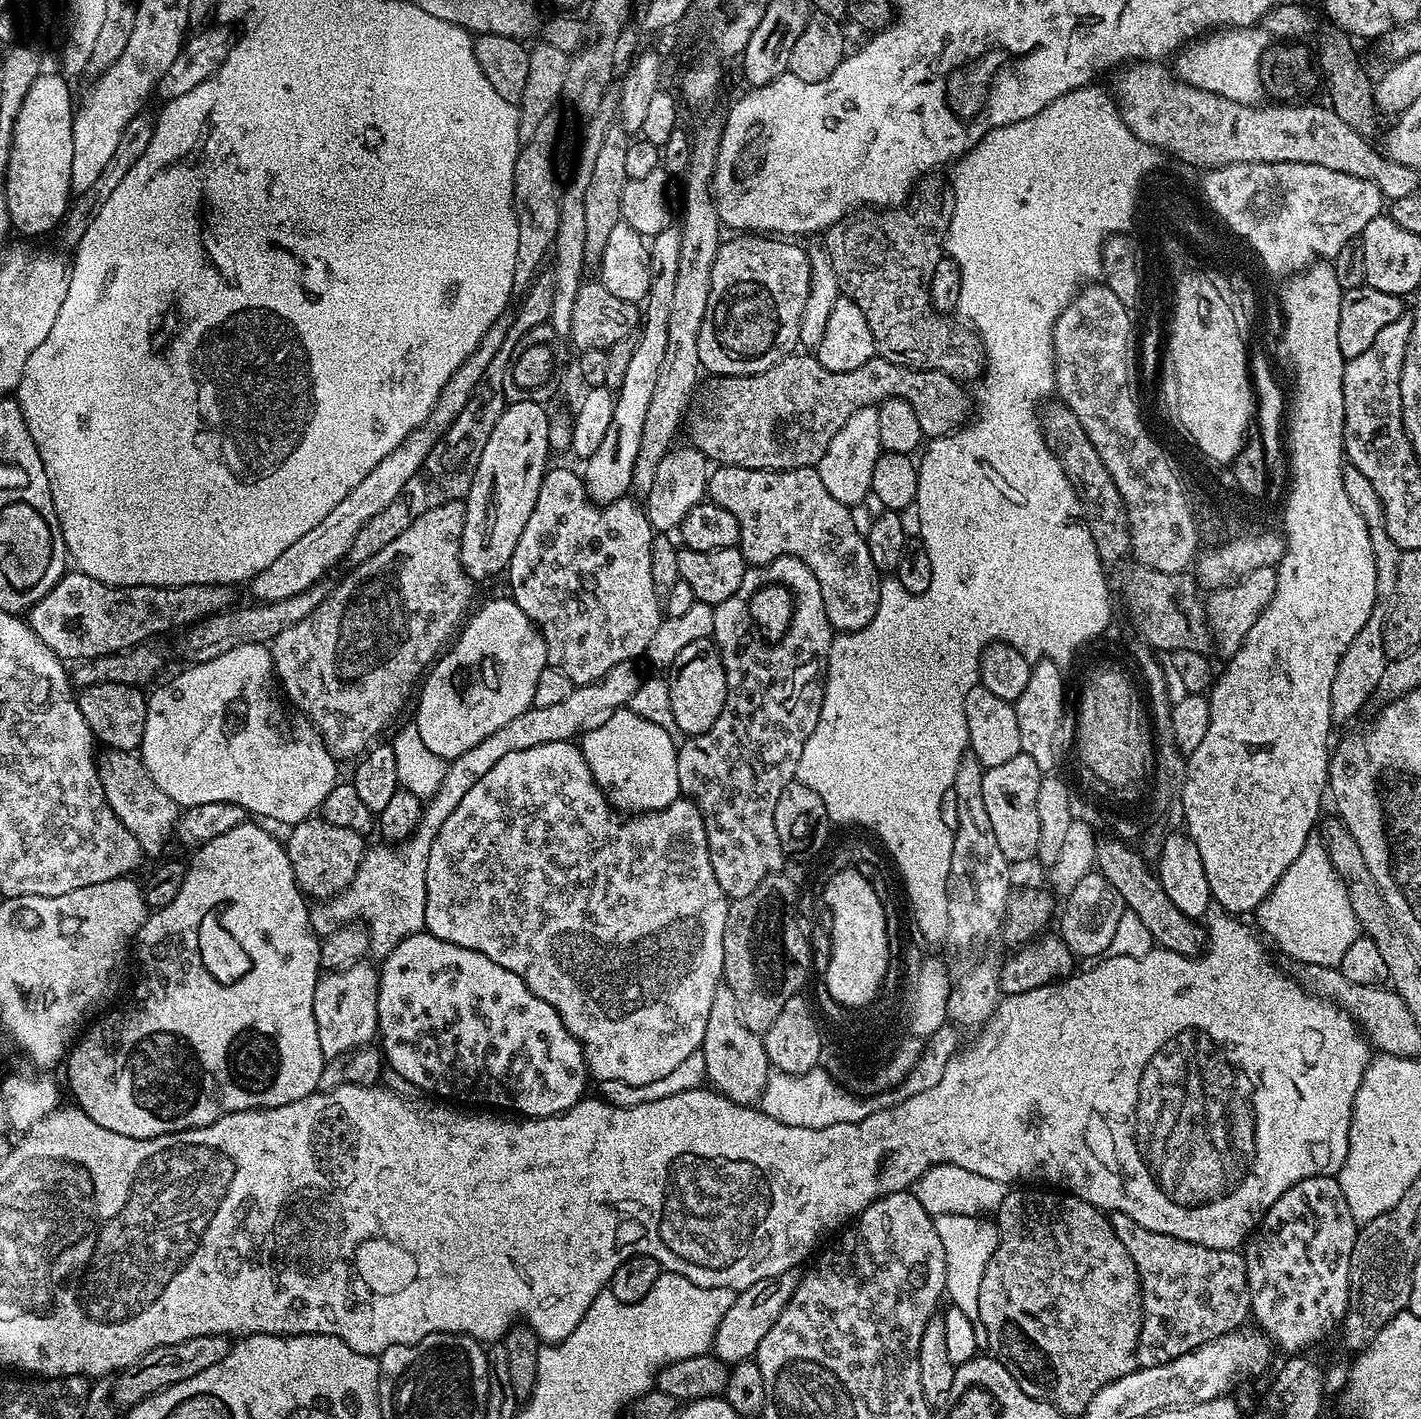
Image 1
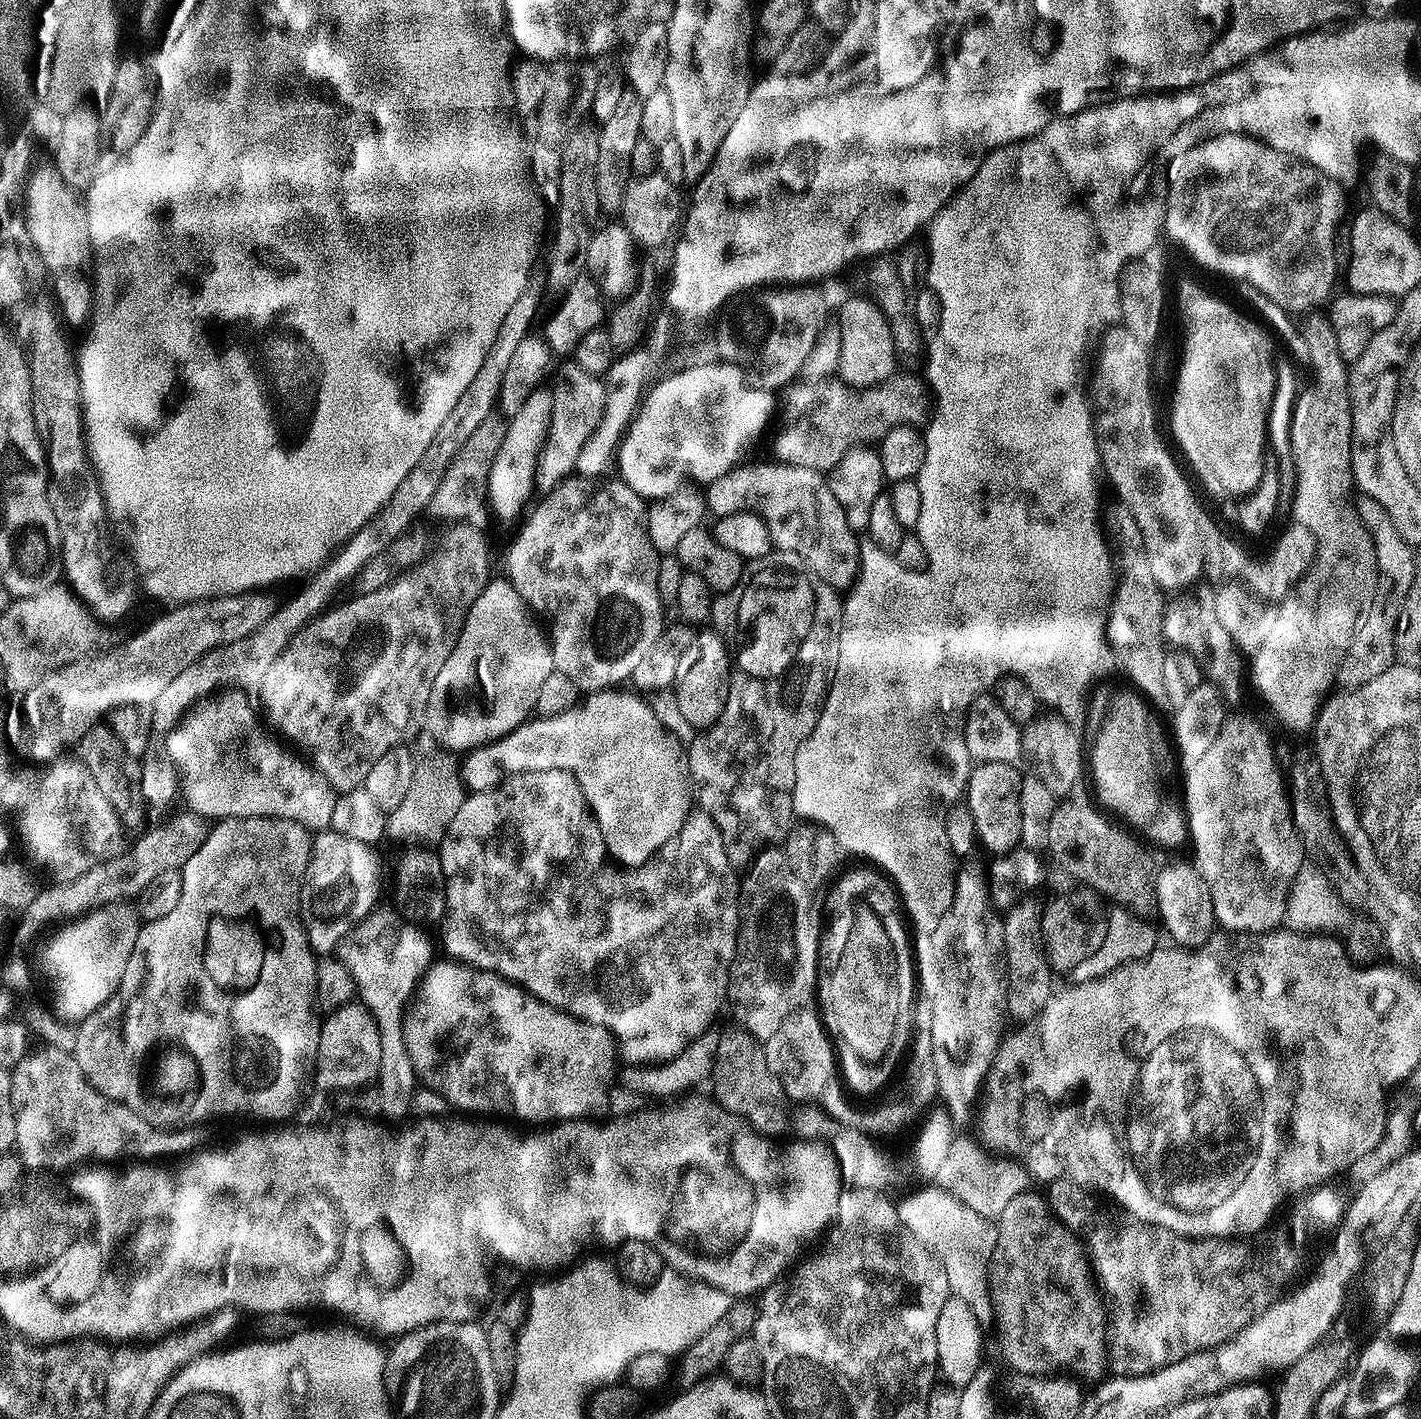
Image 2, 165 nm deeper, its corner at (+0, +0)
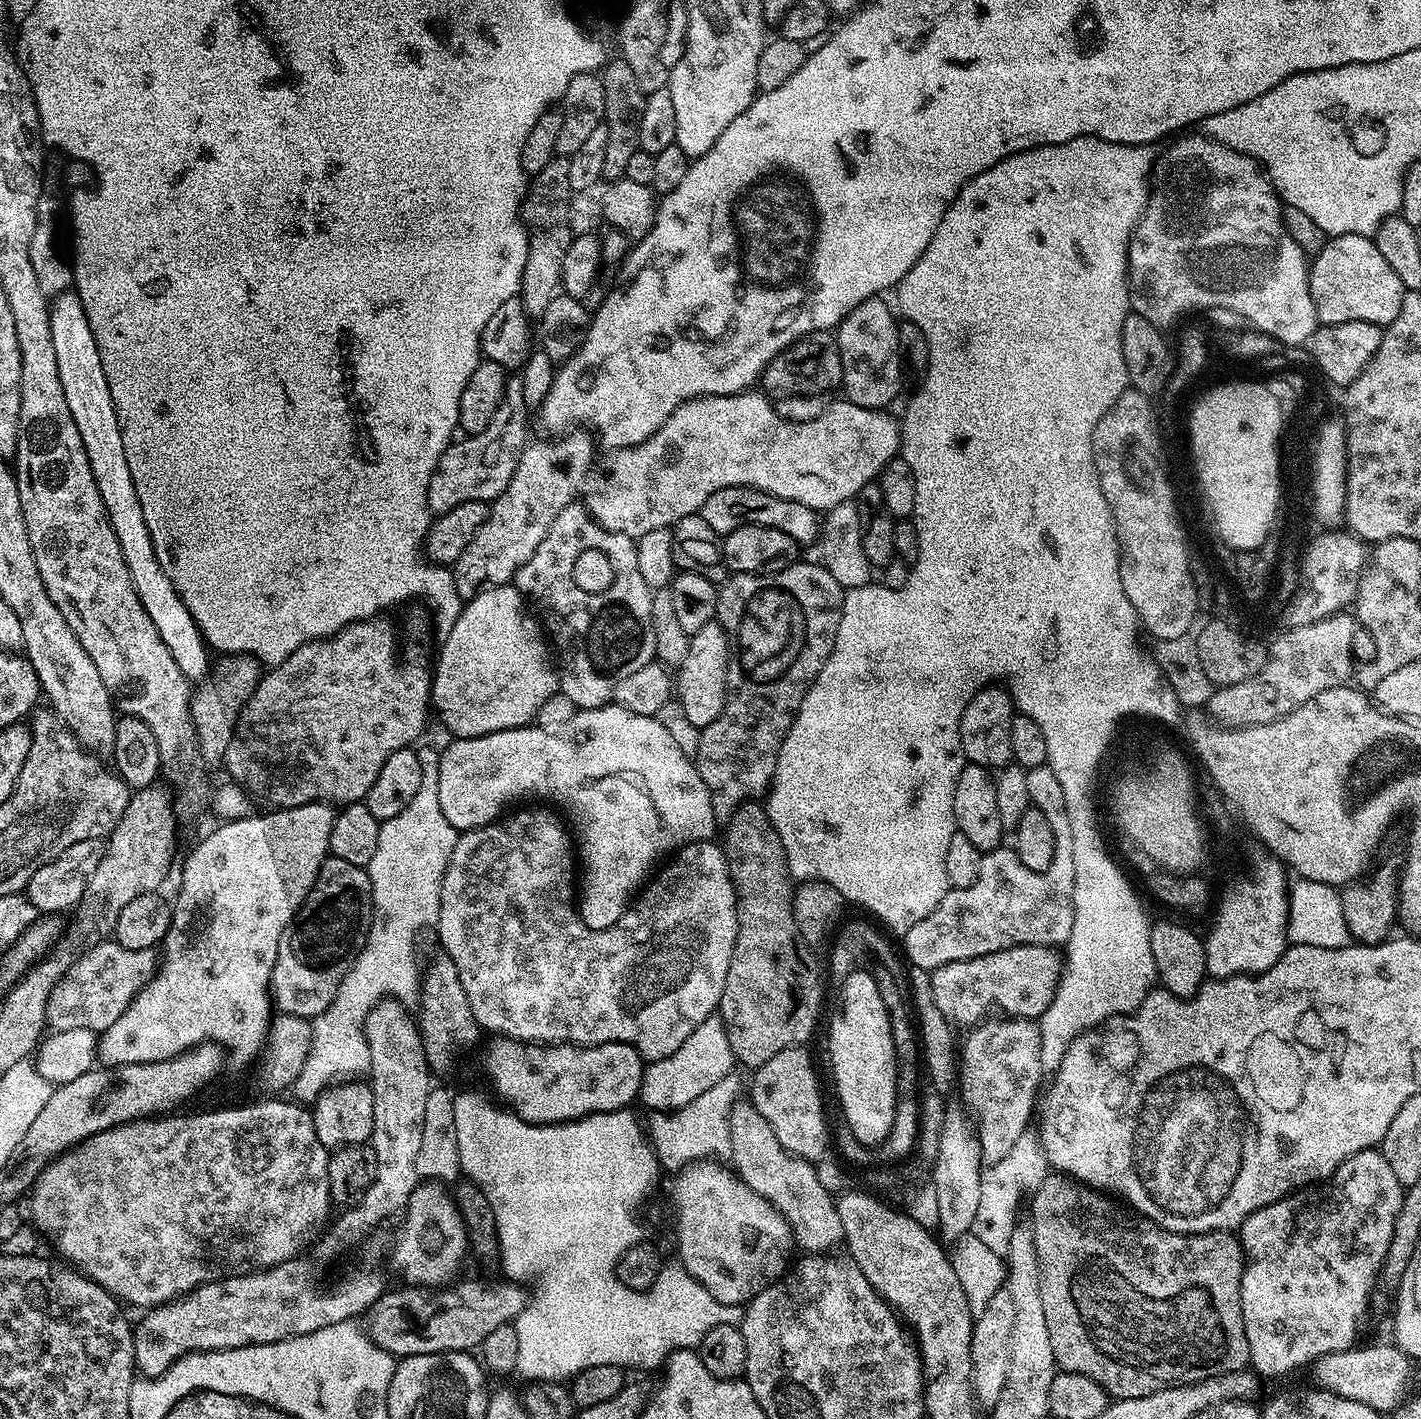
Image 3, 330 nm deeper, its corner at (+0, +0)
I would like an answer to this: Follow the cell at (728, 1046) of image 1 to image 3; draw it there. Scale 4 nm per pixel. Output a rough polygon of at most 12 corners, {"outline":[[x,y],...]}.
{"outline":[[744,1098],[731,1163],[808,1254],[843,1241],[833,1193]]}

